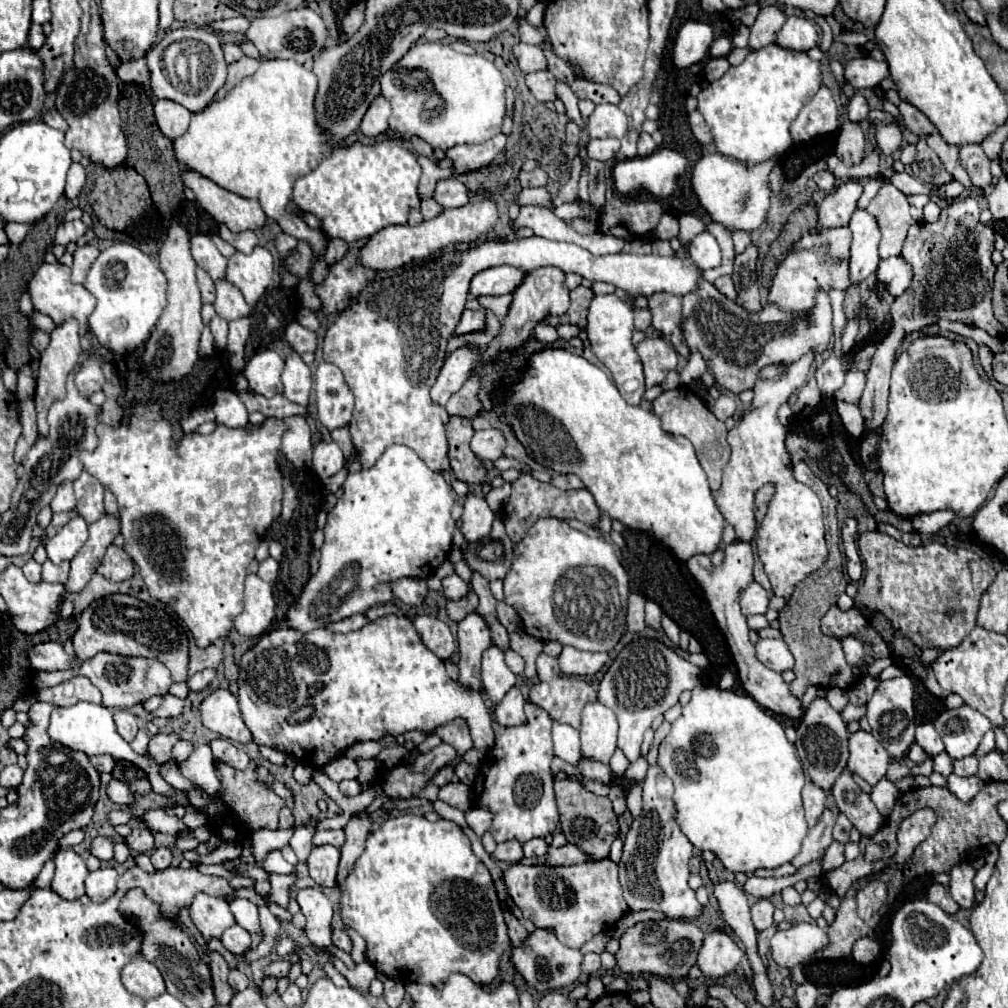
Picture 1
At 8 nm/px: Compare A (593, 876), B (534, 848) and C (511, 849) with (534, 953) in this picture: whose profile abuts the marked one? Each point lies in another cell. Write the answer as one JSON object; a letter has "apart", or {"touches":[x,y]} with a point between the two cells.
{"A":{"touches":[557,937]},"B":"apart","C":"apart"}

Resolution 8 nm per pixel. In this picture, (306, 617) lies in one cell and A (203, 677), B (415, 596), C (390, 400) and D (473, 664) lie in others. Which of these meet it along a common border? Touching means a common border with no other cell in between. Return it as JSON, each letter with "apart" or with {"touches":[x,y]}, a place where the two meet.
{"A":"apart","B":{"touches":[402,578]},"C":{"touches":[409,448]},"D":"apart"}

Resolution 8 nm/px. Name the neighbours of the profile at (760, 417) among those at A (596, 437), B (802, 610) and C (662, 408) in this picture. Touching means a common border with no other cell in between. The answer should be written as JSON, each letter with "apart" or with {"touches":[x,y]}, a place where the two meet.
{"A":{"touches":[718,508]},"B":{"touches":[813,571]},"C":{"touches":[727,462]}}

